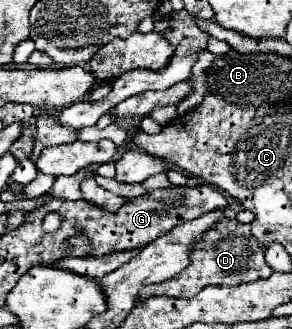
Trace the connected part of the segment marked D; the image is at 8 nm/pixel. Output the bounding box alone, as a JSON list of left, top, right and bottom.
[139,219,273,299]

